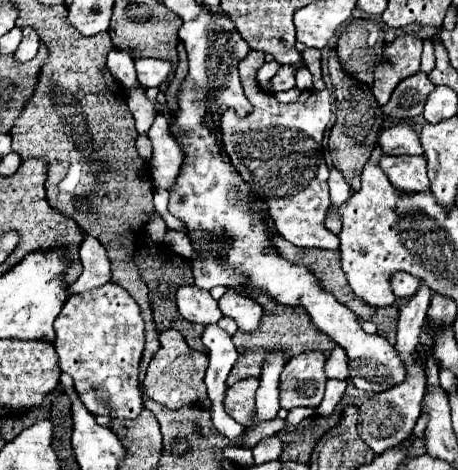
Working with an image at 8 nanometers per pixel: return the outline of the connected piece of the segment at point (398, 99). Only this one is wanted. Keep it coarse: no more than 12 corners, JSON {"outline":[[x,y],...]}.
{"outline":[[425,72],[399,82],[383,114],[409,122],[423,114],[435,84]]}

